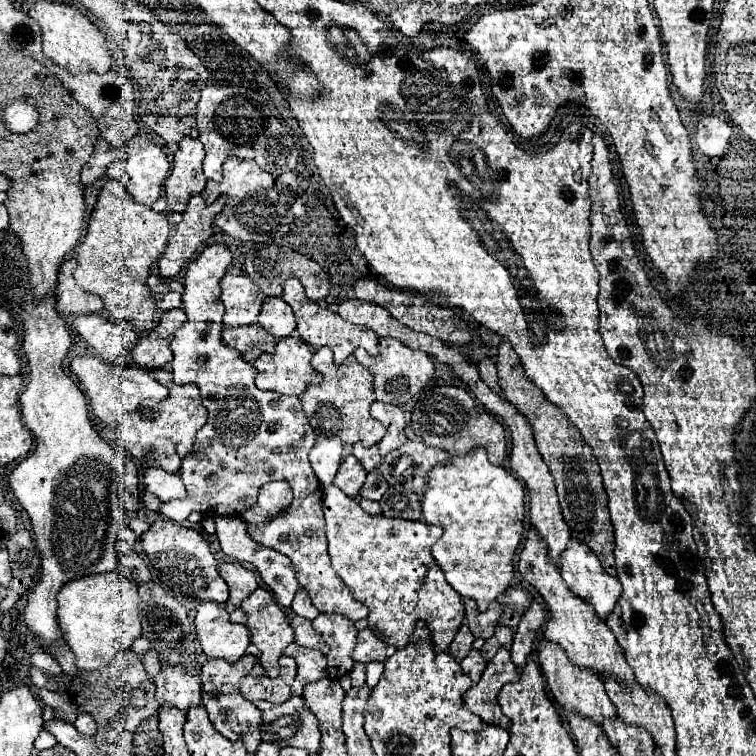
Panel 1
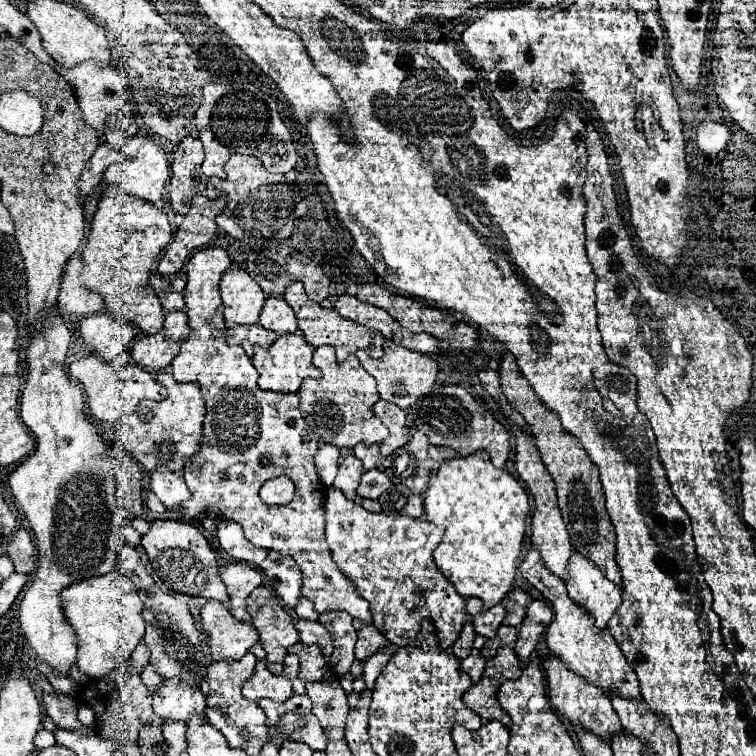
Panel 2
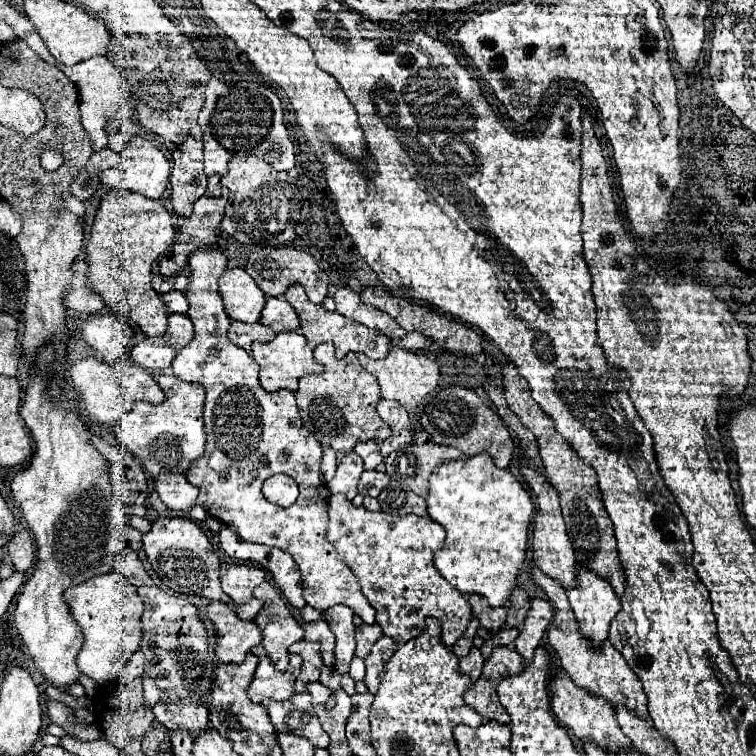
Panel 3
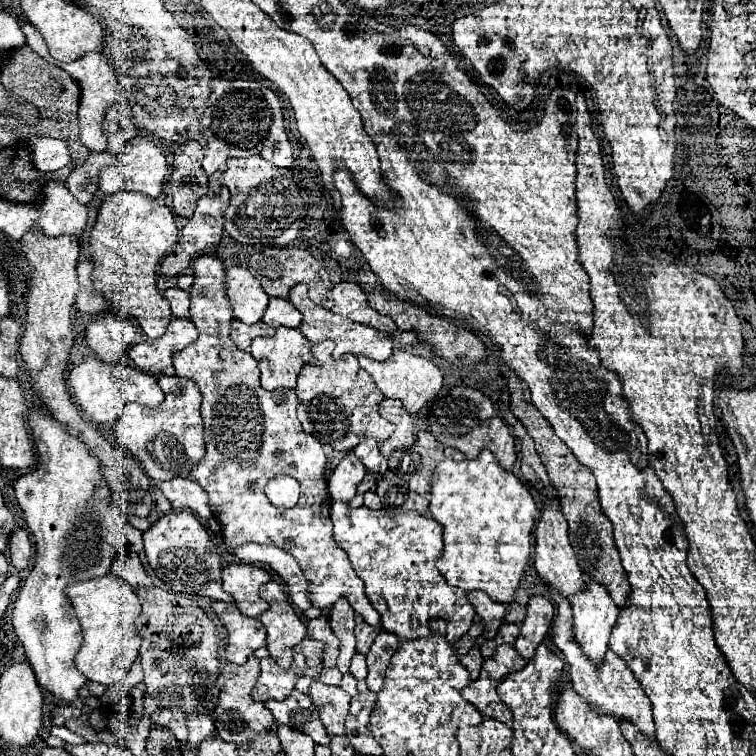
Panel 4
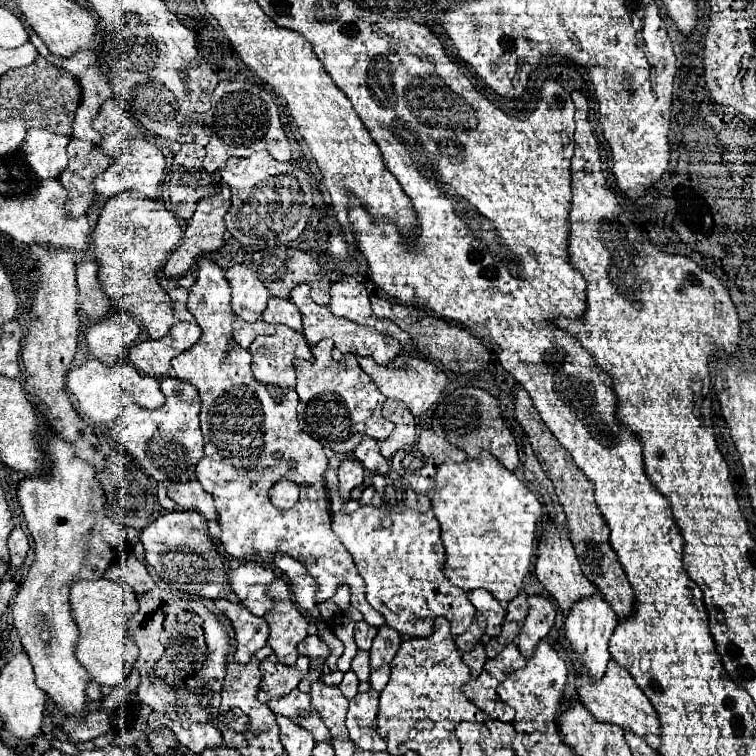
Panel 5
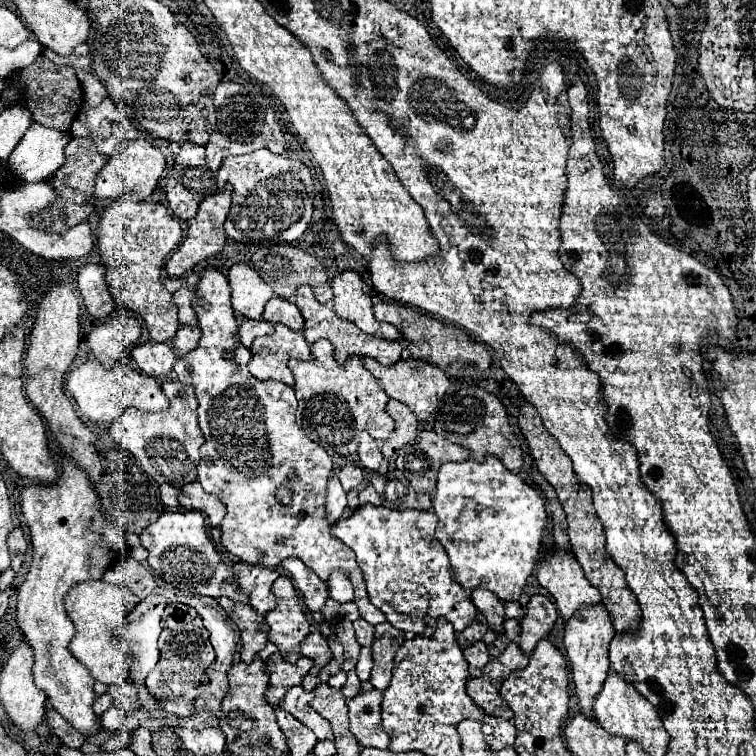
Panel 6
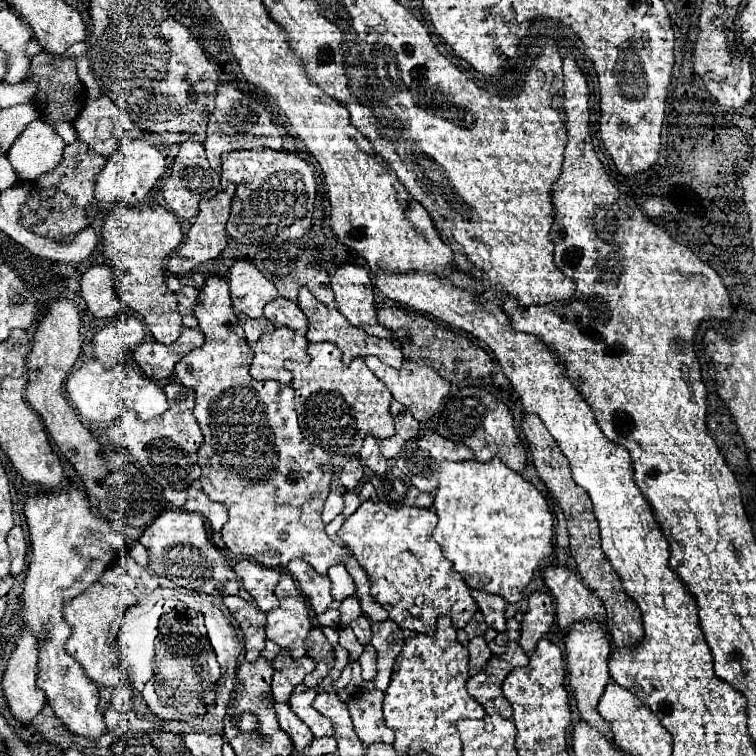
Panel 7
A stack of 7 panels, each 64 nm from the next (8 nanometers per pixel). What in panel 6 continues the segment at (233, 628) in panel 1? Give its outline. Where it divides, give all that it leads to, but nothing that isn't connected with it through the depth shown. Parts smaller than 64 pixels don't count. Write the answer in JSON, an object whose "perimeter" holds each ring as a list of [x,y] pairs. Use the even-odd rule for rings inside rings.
{"perimeter":[[[218,598],[218,604],[236,622],[236,626],[240,630],[240,640],[242,640],[240,660],[250,664],[252,658],[268,642],[268,624],[266,624],[264,616],[256,614],[248,604],[238,604],[238,602],[232,602],[228,598]]]}

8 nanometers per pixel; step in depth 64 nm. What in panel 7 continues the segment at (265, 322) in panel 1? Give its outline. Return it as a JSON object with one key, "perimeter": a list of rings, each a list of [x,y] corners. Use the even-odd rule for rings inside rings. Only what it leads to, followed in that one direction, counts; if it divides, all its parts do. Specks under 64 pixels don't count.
{"perimeter":[[[276,298],[270,304],[266,304],[264,308],[264,316],[274,322],[276,326],[288,326],[296,332],[306,332],[308,328],[308,320],[304,316],[304,312],[298,308],[296,302],[290,302],[286,298]]]}

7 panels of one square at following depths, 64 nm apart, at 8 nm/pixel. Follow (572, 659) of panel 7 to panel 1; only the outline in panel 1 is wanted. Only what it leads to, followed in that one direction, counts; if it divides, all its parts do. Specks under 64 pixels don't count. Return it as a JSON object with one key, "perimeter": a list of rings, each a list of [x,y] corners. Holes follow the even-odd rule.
{"perimeter":[[[570,538],[570,544],[568,544],[566,550],[562,552],[560,570],[562,570],[562,578],[566,580],[566,584],[570,586],[570,590],[572,590],[576,596],[580,596],[580,598],[584,598],[586,602],[590,602],[590,604],[596,608],[598,616],[600,616],[602,620],[606,620],[606,616],[612,612],[614,604],[616,604],[618,598],[620,598],[622,586],[620,586],[620,582],[618,582],[618,578],[610,576],[610,574],[602,568],[598,556],[596,556],[594,552],[590,552],[590,548],[586,548],[586,544],[576,542],[574,538]]]}

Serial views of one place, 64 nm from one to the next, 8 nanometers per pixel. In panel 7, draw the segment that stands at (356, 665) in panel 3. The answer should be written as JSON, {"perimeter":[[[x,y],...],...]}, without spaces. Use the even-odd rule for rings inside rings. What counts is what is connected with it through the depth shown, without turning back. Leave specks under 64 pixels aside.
{"perimeter":[[[364,646],[364,652],[360,656],[360,668],[362,668],[362,680],[372,680],[376,676],[376,650],[374,650],[374,646]]]}

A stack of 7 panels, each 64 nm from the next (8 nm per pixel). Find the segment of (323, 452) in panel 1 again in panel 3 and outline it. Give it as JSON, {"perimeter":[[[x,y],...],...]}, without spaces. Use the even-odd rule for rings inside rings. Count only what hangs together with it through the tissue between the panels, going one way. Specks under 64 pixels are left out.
{"perimeter":[[[324,448],[324,454],[322,454],[322,476],[324,476],[324,482],[330,482],[334,472],[336,472],[336,452],[332,448]]]}

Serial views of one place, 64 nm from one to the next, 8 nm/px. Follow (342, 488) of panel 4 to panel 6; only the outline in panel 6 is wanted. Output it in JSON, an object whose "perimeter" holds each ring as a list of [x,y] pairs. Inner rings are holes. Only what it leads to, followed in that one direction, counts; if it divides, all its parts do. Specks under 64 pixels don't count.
{"perimeter":[[[352,462],[344,464],[344,466],[338,470],[338,478],[340,478],[340,482],[342,482],[344,490],[348,492],[348,490],[352,490],[352,488],[360,486],[360,482],[362,482],[362,478],[364,478],[362,466],[352,464]]]}

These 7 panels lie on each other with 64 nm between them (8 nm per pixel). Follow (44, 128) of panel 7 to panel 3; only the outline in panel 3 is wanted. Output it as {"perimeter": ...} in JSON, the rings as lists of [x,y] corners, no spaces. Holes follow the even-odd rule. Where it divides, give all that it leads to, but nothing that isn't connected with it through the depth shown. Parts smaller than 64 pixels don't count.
{"perimeter":[[[46,150],[46,152],[42,152],[40,158],[42,158],[42,168],[46,172],[54,172],[64,162],[64,158],[62,158],[62,154],[58,150]]]}

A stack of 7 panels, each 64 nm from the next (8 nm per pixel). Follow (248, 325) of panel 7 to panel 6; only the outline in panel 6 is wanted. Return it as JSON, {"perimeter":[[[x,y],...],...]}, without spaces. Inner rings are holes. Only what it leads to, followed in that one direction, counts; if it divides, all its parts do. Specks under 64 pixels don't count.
{"perimeter":[[[238,316],[238,338],[242,342],[242,346],[250,348],[252,340],[258,336],[268,336],[274,332],[274,326],[266,320],[250,320],[244,316]]]}

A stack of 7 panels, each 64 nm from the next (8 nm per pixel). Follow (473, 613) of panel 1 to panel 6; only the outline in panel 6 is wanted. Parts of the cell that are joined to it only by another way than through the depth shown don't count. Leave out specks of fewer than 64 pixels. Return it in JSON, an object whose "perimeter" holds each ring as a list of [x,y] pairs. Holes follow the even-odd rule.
{"perimeter":[[[478,588],[472,590],[470,594],[474,606],[486,616],[488,620],[488,628],[496,634],[502,634],[502,624],[504,624],[504,602],[500,602],[490,590]]]}

